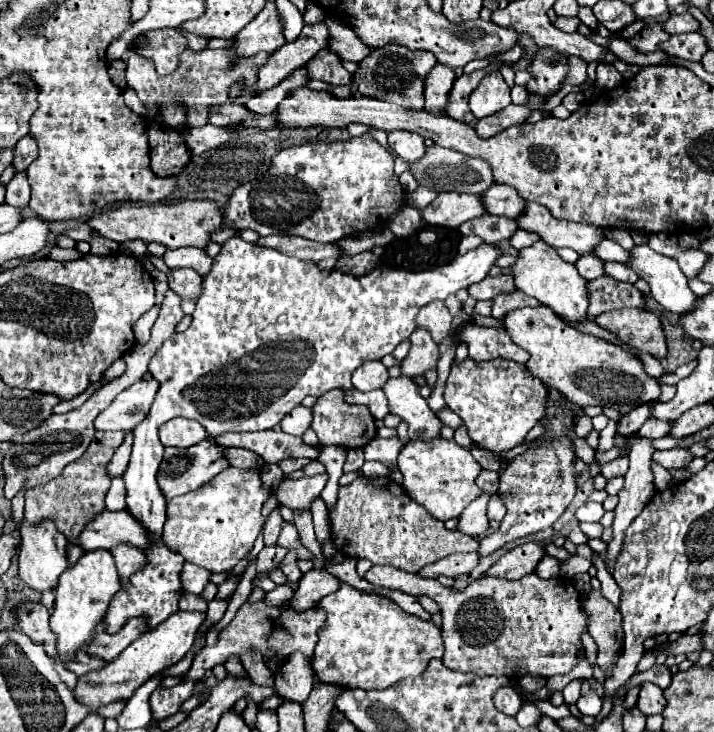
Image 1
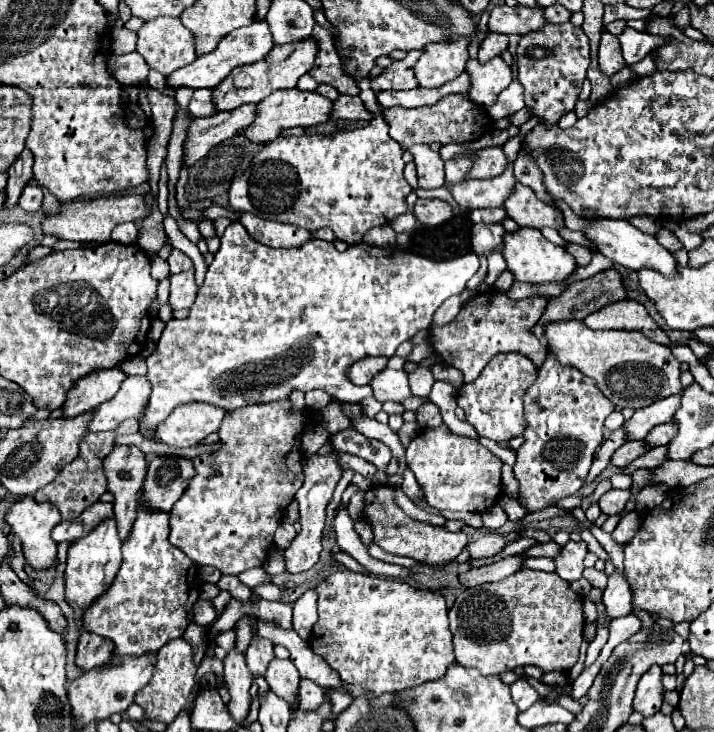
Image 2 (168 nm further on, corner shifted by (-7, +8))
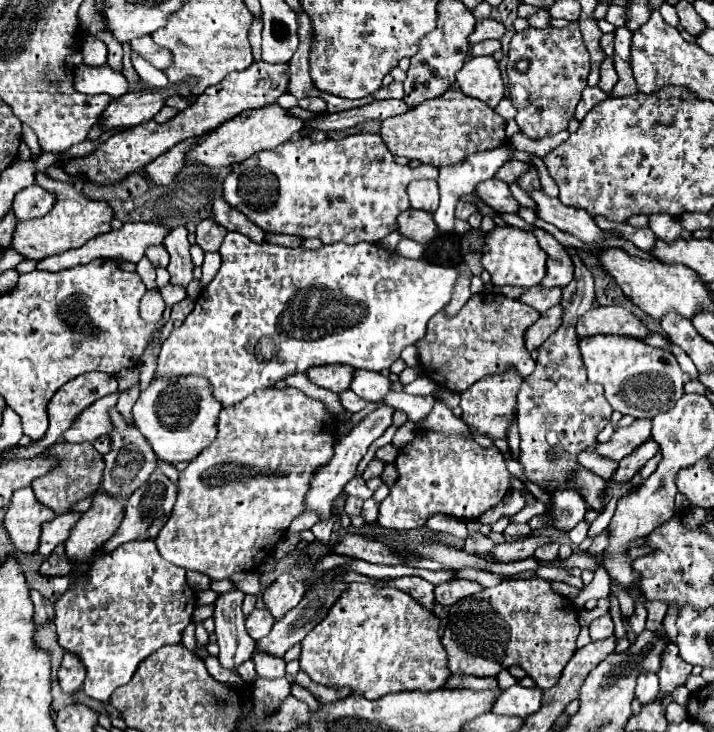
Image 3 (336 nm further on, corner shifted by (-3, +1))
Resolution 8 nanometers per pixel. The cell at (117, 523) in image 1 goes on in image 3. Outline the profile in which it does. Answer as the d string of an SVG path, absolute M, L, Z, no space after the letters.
M63 513L63 515L55 515L53 521L43 523L41 541L39 541L39 549L37 549L37 551L39 551L43 557L47 557L57 545L65 543L67 537L69 537L71 527L79 521L79 515L81 515L81 513Z

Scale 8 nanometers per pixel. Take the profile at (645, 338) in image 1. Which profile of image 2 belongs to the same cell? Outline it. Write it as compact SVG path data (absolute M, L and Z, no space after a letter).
M621 300L589 314L583 320L593 330L637 330L653 342L669 346L667 334L653 322L643 304L635 300Z

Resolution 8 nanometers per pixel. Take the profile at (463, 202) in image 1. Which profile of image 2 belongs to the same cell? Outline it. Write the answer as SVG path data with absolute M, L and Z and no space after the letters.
M429 198L429 200L417 200L415 204L415 216L423 226L439 226L453 218L453 206L445 200L439 198Z

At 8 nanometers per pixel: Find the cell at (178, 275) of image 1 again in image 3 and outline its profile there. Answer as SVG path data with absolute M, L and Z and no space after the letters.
M153 245L145 251L145 257L153 263L153 267L167 267L169 263L169 255L167 249L163 245Z

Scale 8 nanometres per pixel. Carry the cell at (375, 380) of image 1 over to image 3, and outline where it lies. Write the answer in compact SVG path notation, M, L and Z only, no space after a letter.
M311 367L311 371L307 371L307 377L323 389L341 393L349 389L353 371L353 367Z

